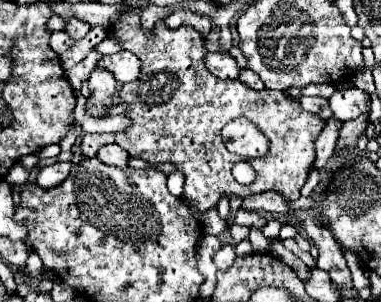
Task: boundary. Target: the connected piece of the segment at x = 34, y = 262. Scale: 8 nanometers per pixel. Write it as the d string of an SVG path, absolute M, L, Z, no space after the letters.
M31 252L30 257L26 263L26 267L33 277L38 279L42 277L44 265L36 252Z

